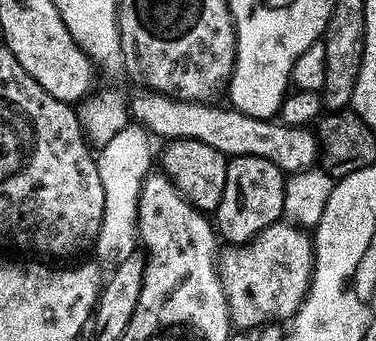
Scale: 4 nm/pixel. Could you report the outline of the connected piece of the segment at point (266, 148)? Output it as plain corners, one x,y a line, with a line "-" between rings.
141,90
138,93
138,96
133,101
130,99
127,104
132,119
137,119
147,131
154,132
157,136
165,136
166,141
198,140
225,153
229,158
267,158
267,162
273,162
286,174
304,172
318,163
317,138
308,127
296,128
273,118
260,120
243,114
232,106
216,108
213,102
175,100
171,96
162,96
148,90

